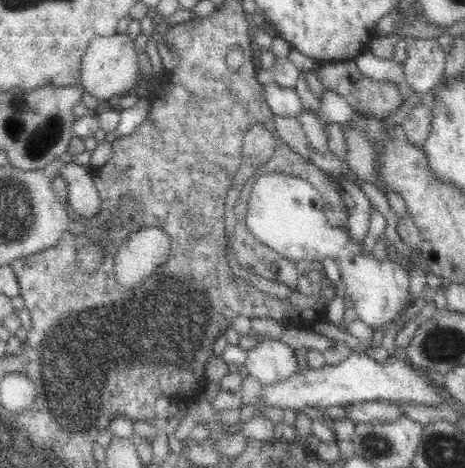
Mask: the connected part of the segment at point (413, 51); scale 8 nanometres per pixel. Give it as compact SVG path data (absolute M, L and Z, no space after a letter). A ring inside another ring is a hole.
M406 38L406 50L404 61L402 64L405 90L407 93L422 93L424 95L430 93L433 85L440 81L445 66L446 48L442 46L436 39L411 39Z

